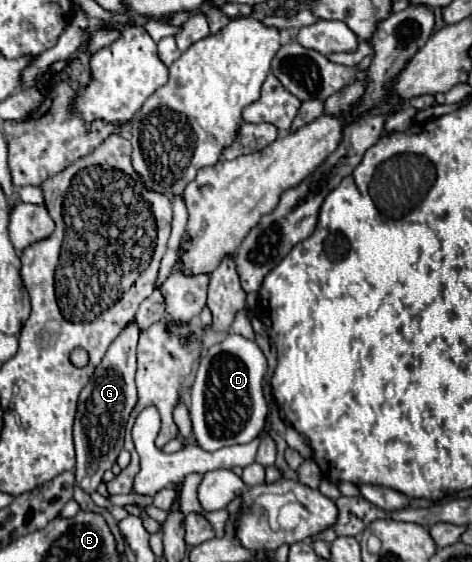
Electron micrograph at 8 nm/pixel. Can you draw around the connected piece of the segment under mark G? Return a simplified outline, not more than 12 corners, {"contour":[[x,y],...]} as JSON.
{"contour":[[128,323],[82,389],[76,483],[116,463],[136,405],[138,325]]}

